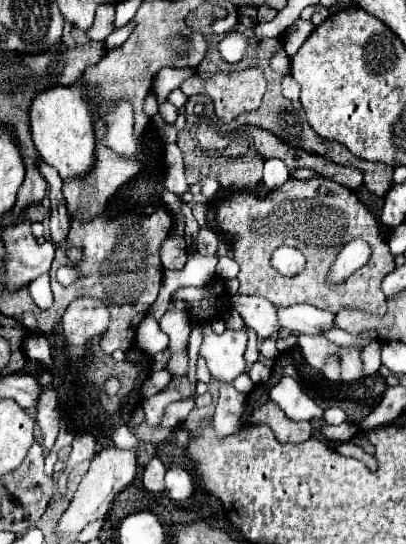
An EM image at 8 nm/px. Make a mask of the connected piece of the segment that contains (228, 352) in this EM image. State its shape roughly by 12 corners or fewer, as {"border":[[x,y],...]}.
{"border":[[202,323],[200,357],[218,383],[244,373],[246,331]]}

